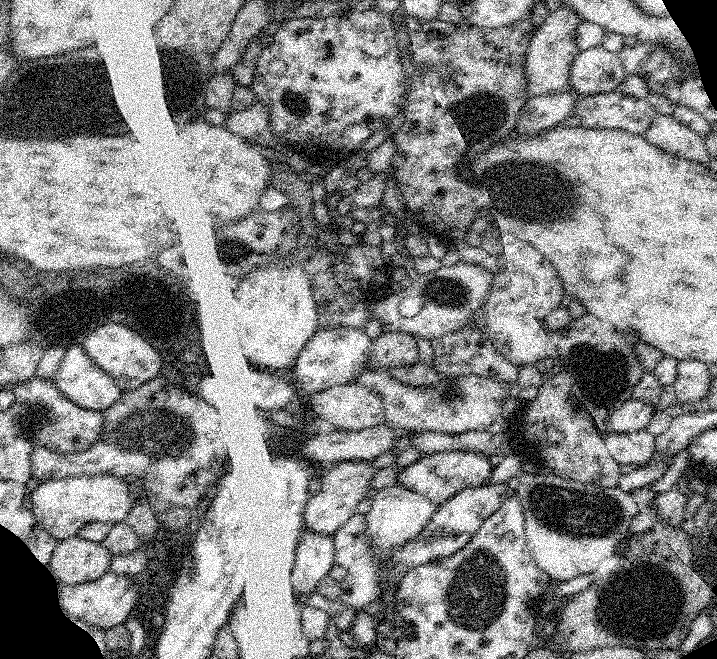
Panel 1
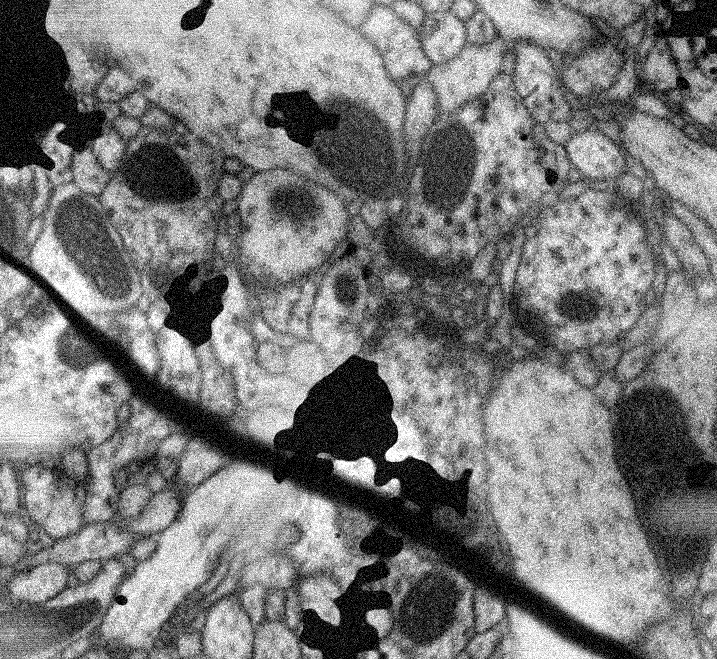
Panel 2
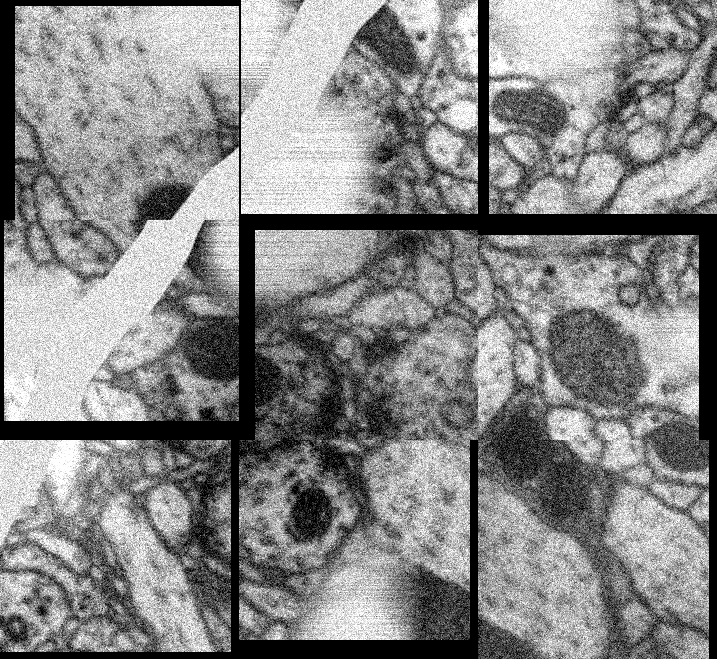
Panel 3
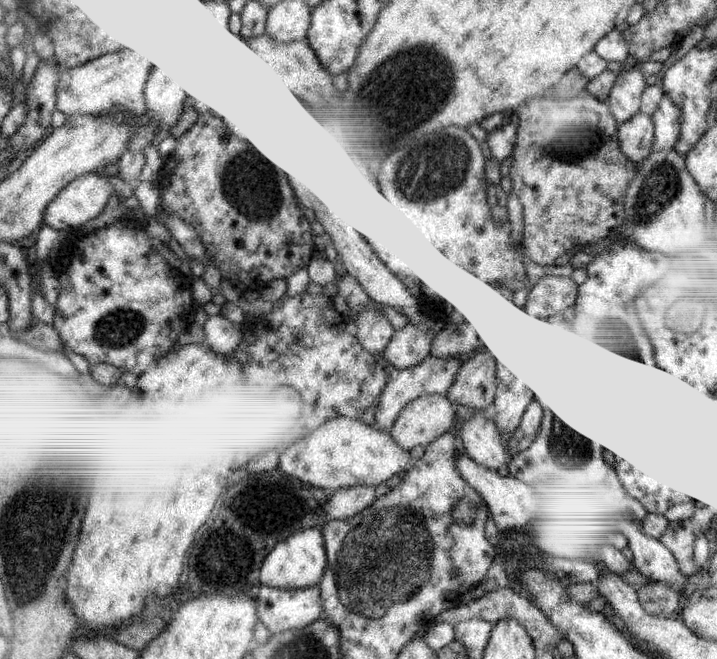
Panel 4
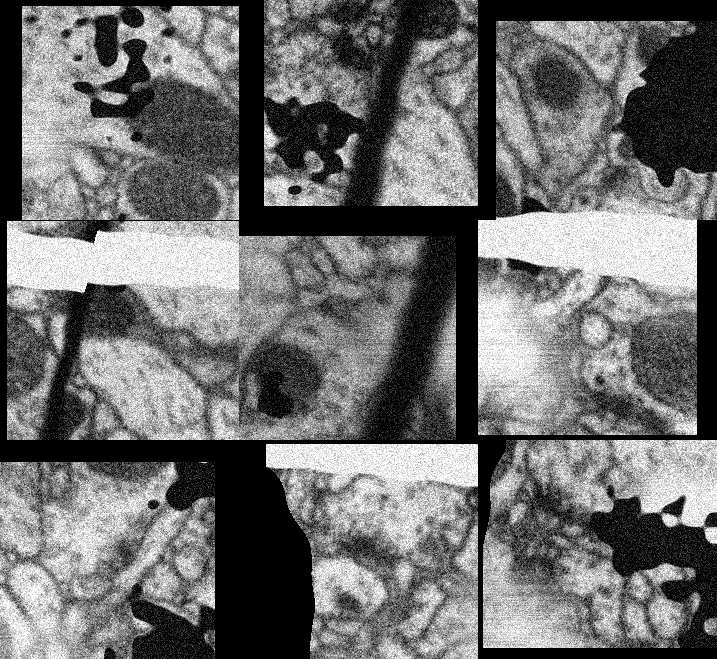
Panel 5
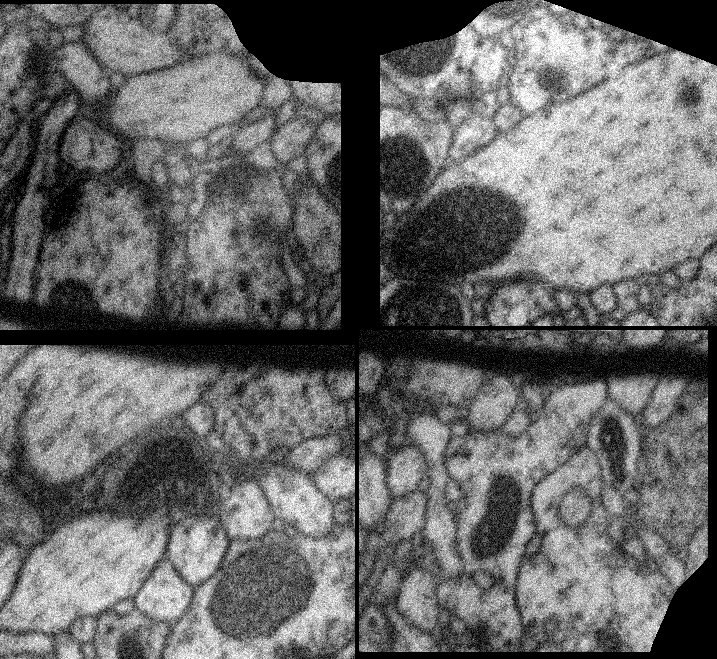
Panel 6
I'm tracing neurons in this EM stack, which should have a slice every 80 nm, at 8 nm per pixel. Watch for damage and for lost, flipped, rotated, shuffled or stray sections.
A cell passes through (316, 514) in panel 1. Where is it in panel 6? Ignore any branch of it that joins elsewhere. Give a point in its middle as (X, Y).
(406, 472)

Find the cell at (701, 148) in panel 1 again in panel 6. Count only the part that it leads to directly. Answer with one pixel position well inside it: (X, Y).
(479, 132)

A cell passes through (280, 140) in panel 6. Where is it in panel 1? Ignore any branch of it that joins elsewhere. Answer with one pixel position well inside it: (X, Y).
(597, 71)

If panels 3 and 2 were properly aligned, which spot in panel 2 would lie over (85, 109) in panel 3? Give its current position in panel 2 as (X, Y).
(243, 20)

